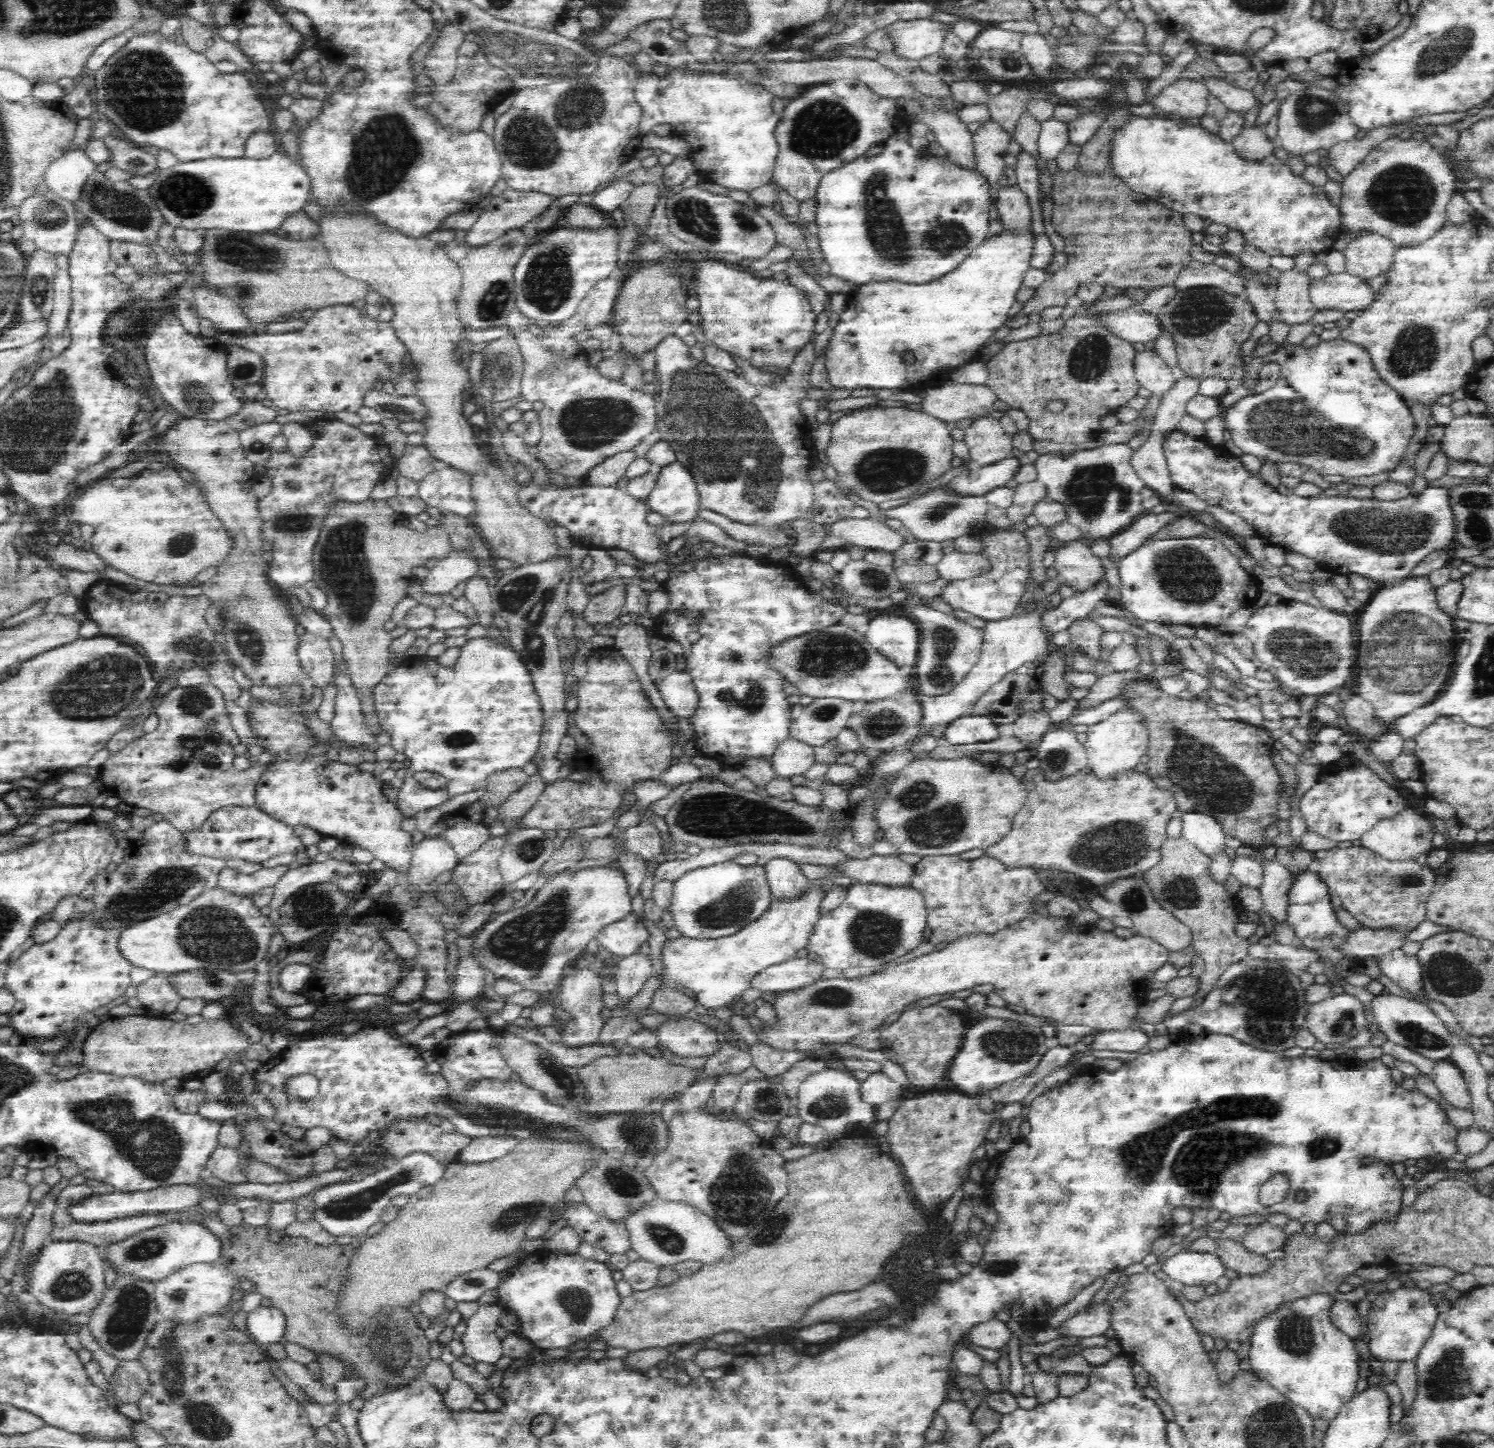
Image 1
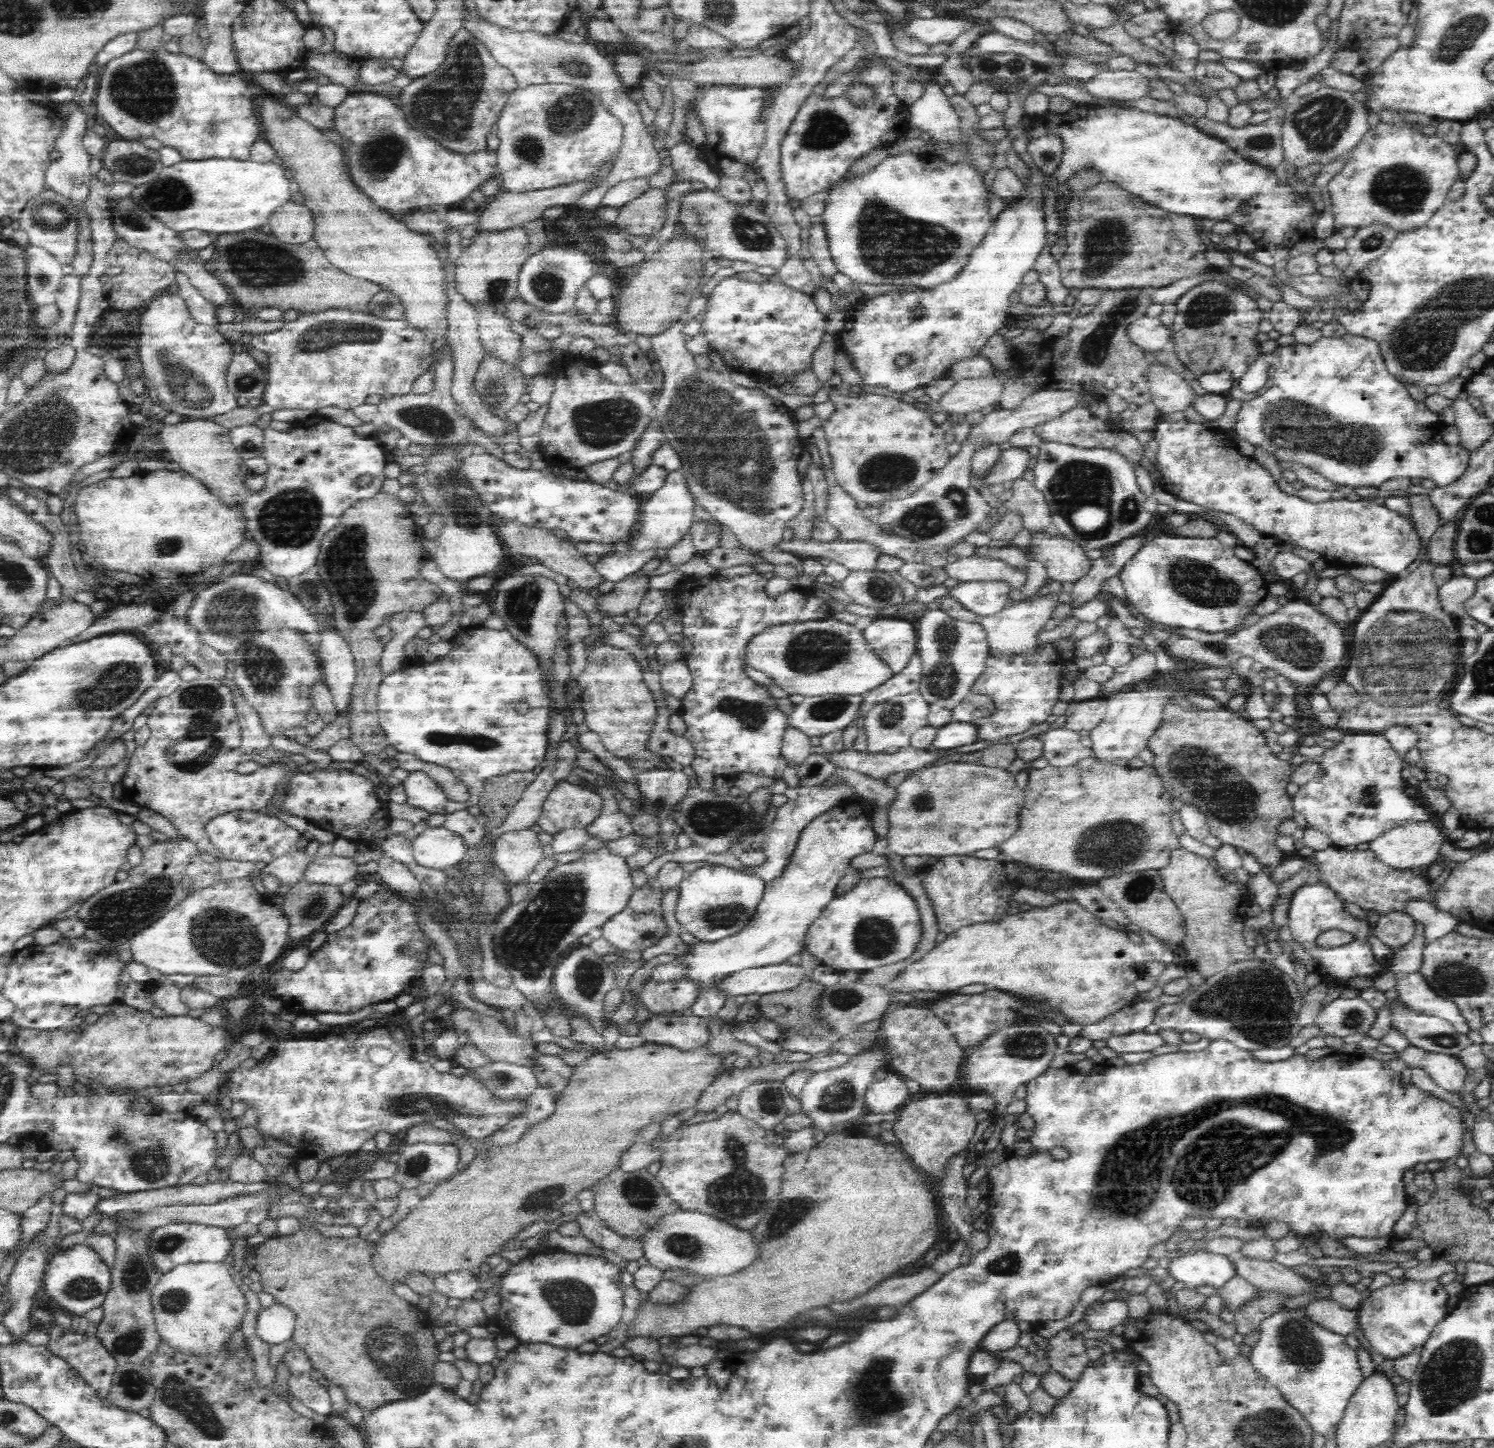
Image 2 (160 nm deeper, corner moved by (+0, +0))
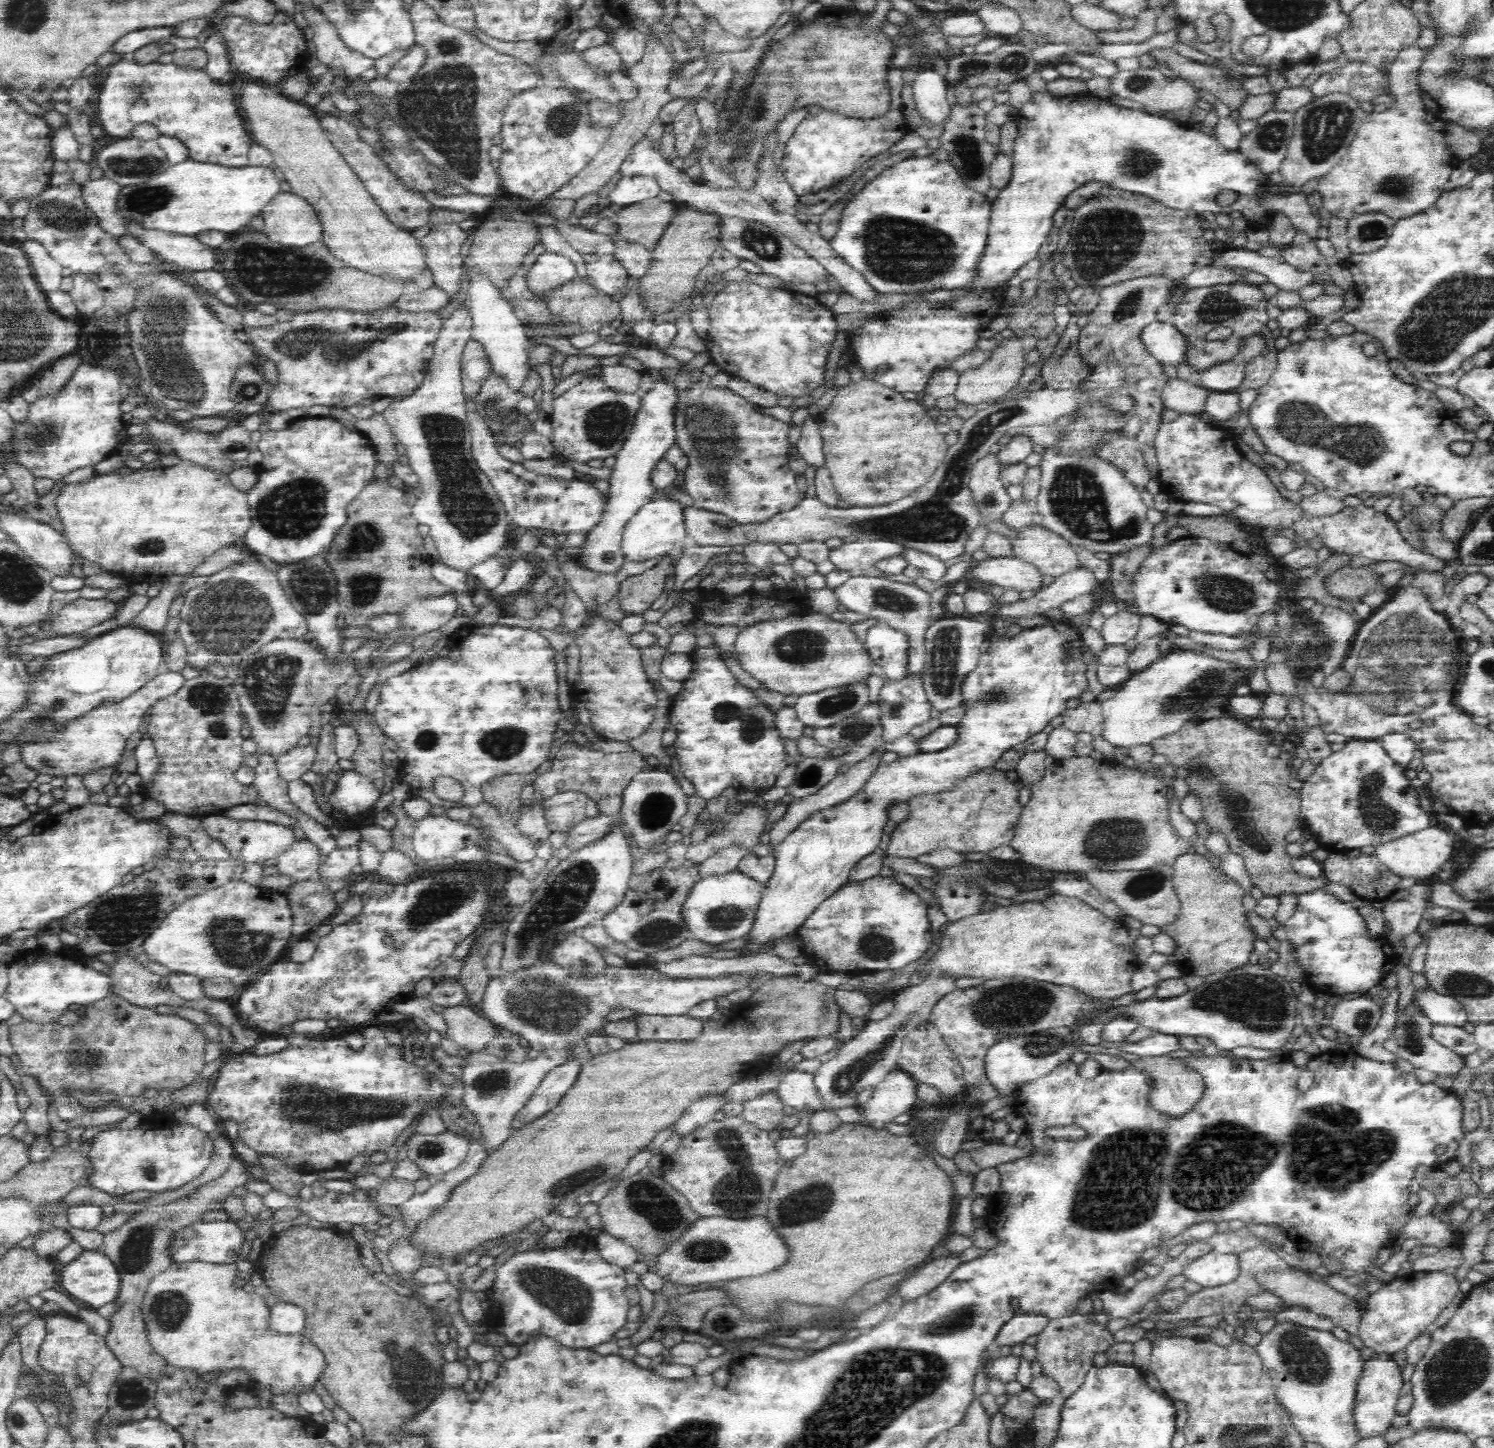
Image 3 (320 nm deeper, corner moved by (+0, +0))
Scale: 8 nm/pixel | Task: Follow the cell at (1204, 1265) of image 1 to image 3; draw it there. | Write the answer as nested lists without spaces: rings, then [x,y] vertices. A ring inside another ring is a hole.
[[[1210,1251],[1185,1264],[1181,1275],[1186,1281],[1212,1288],[1236,1280],[1239,1273],[1239,1255]]]

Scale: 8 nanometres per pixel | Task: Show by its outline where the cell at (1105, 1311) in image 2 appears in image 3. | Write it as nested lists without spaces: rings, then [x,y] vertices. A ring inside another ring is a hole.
[[[1194,1241],[1186,1246],[1185,1250],[1176,1257],[1172,1257],[1160,1267],[1160,1272],[1154,1277],[1147,1277],[1137,1281],[1127,1294],[1117,1294],[1106,1290],[1099,1294],[1104,1308],[1102,1312],[1110,1318],[1128,1318],[1128,1316],[1138,1313],[1152,1296],[1164,1293],[1163,1288],[1171,1279],[1171,1276],[1180,1275],[1185,1264],[1208,1254],[1210,1246],[1204,1241]]]

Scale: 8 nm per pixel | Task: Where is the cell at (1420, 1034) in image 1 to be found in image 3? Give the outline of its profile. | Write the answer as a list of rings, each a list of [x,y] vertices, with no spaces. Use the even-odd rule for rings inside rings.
[[[1433,1024],[1429,1037],[1463,1058],[1478,1050],[1474,1035],[1457,1026]]]

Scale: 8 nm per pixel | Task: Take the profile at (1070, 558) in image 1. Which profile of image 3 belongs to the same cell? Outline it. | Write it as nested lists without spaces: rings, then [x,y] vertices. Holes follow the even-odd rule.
[[[1040,525],[1022,528],[1012,540],[1013,556],[1033,564],[1044,576],[1062,576],[1079,567],[1075,547]]]

